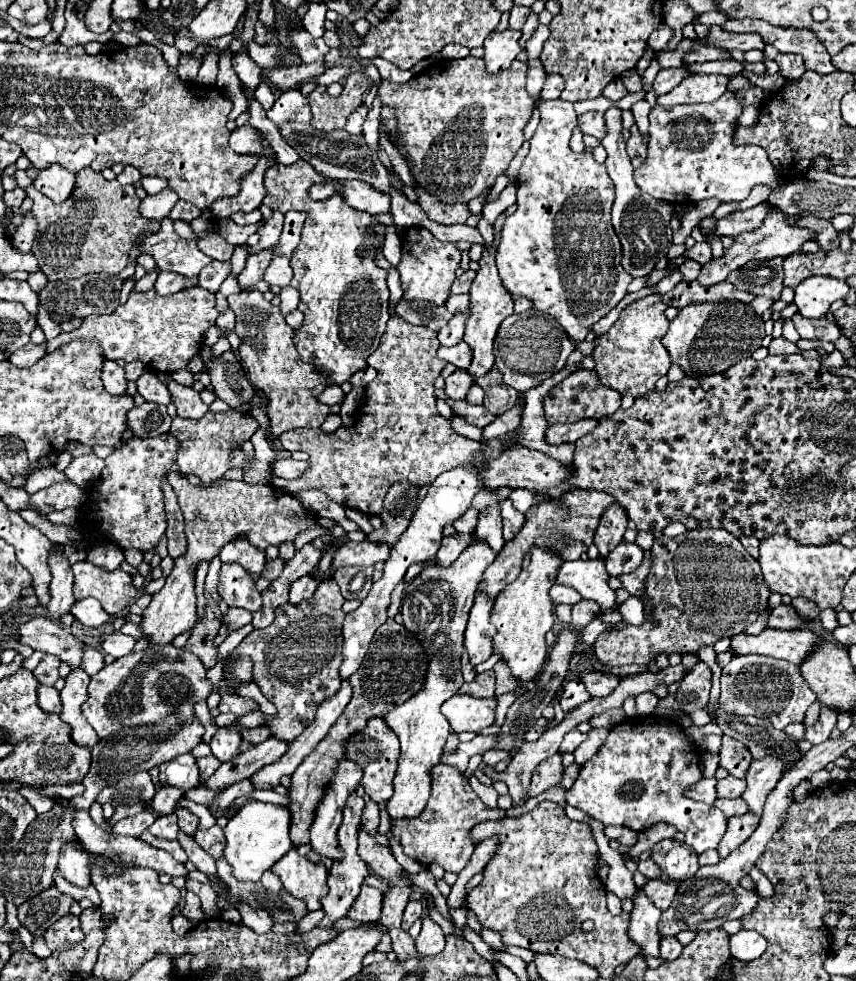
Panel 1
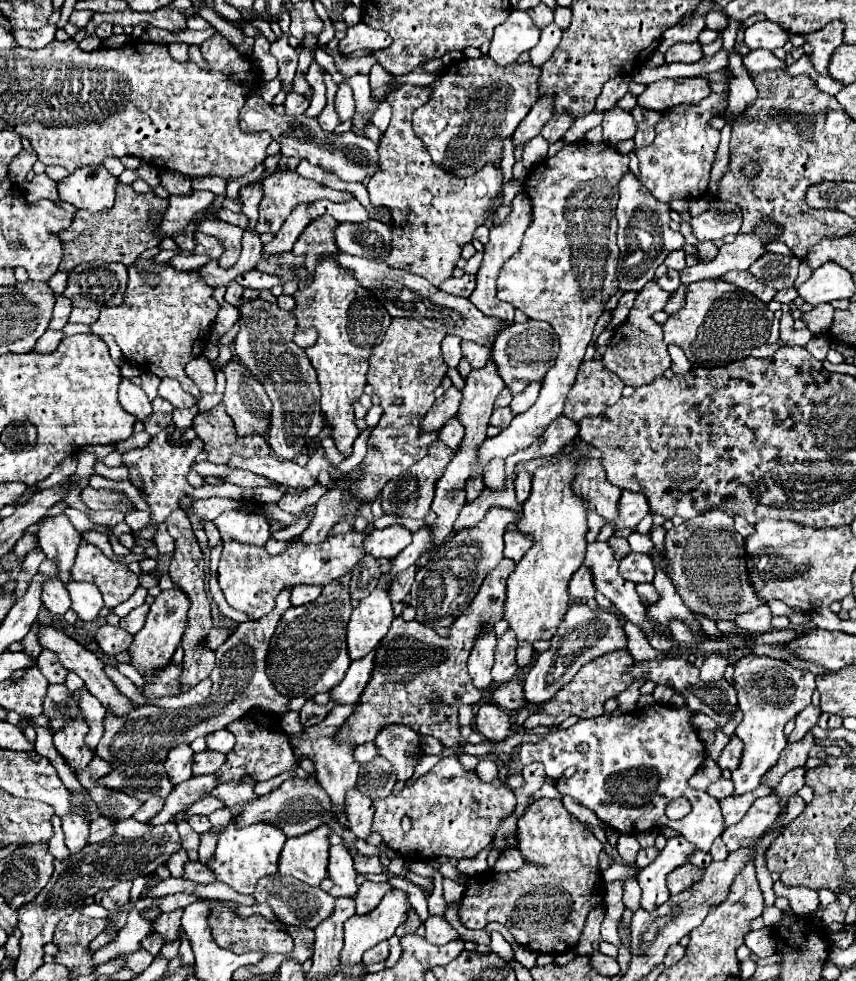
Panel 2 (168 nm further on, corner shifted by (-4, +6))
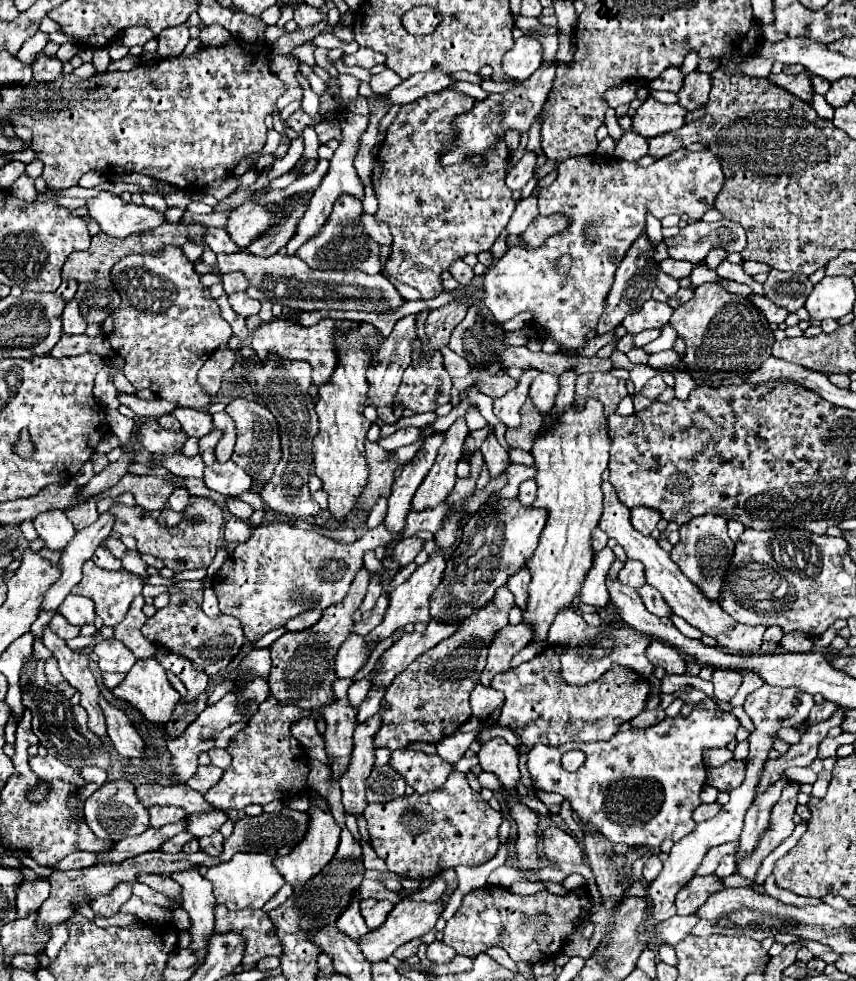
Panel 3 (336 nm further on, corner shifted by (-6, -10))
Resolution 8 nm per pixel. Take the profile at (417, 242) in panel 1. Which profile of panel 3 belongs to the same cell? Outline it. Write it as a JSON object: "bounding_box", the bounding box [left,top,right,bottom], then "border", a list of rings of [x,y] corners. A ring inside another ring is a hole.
{"bounding_box":[372,90,516,300],"border":[[[442,90],[402,106],[396,120],[386,132],[378,156],[374,158],[372,186],[378,198],[378,210],[374,216],[386,222],[394,236],[392,252],[384,264],[384,272],[388,278],[420,290],[424,300],[442,294],[442,272],[448,270],[456,260],[462,260],[470,252],[484,252],[492,248],[494,240],[506,228],[516,206],[512,200],[512,190],[504,182],[506,162],[510,158],[504,140],[500,140],[496,148],[486,154],[486,158],[472,156],[470,160],[452,166],[440,166],[438,162],[440,152],[450,146],[450,136],[454,130],[452,118],[460,112],[468,112],[472,108],[472,102],[474,100],[470,96],[458,94],[454,90]]]}

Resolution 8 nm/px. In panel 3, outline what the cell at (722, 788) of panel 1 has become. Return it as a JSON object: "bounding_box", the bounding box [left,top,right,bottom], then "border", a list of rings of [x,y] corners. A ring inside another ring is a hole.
{"bounding_box":[694,802,720,822],"border":[[[718,802],[700,804],[700,806],[694,810],[694,820],[696,820],[696,822],[704,822],[704,820],[716,816],[718,812],[720,812],[720,804],[718,804]]]}

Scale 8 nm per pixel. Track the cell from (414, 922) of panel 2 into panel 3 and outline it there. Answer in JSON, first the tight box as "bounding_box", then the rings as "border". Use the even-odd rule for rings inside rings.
{"bounding_box":[394,938,420,960],"border":[[[414,938],[414,940],[406,942],[406,944],[402,944],[402,946],[394,952],[394,956],[400,958],[400,960],[404,960],[404,958],[408,958],[408,956],[414,956],[414,954],[418,952],[418,946],[420,946],[420,938]]]}

